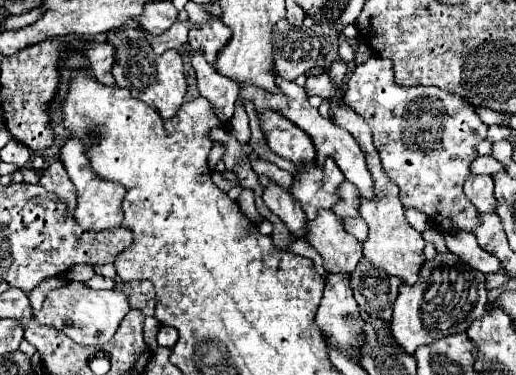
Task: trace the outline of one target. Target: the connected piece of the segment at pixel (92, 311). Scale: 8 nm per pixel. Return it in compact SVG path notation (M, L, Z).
M68 282L66 286L48 292L44 306L34 314L34 320L54 326L82 346L102 346L114 336L128 310L128 298L120 290L92 290L82 282Z

